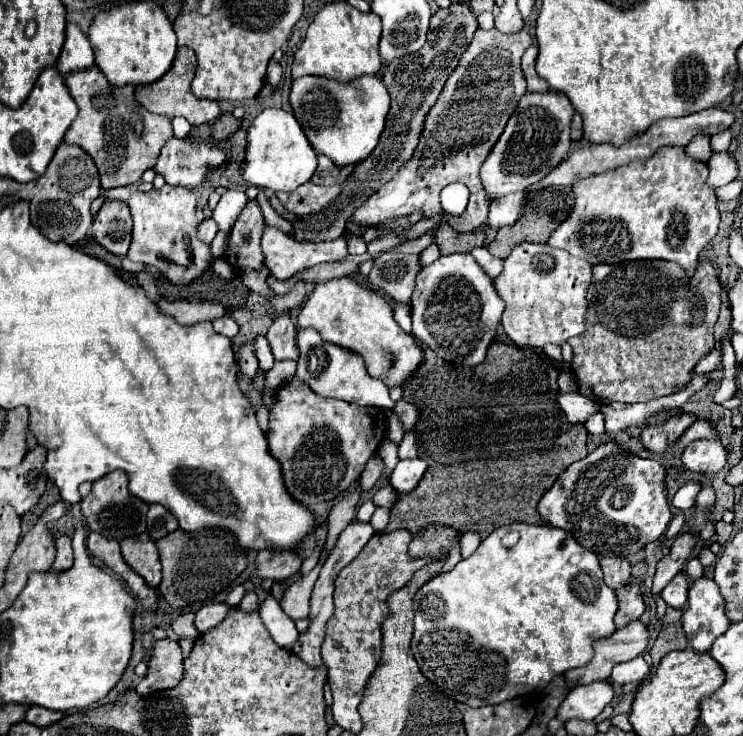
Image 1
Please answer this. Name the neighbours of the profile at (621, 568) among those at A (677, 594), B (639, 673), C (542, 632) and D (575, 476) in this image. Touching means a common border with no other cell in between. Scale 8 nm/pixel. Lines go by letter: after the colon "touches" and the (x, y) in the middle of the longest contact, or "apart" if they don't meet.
A: apart
B: apart
C: touches (603, 577)
D: touches (613, 556)

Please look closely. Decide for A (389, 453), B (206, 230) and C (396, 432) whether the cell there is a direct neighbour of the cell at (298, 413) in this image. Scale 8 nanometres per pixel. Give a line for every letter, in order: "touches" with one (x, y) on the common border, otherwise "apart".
A: touches (379, 445)
B: apart
C: touches (385, 424)

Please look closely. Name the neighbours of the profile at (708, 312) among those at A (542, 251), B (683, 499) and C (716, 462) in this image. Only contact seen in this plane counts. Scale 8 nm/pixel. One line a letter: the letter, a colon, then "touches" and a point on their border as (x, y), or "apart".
A: touches (587, 306)
B: apart
C: apart

